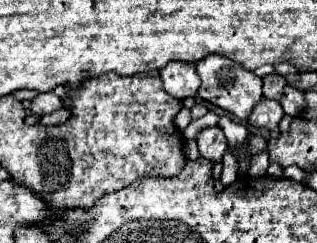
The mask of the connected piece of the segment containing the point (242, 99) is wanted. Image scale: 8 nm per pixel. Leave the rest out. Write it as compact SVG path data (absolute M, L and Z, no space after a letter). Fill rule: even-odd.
M206 56L196 64L198 76L202 80L202 86L198 88L198 96L230 114L234 114L240 120L246 120L254 108L262 100L262 78L258 78L254 72L244 70L240 64L224 58L224 56Z

